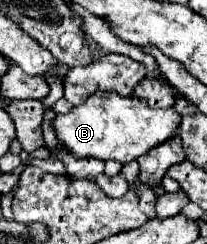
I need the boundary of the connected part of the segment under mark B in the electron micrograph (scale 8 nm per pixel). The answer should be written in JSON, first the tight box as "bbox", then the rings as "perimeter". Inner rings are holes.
{"bbox":[53,93,181,163],"perimeter":[[[95,93],[83,105],[73,107],[71,113],[57,115],[53,121],[59,145],[67,147],[75,157],[97,157],[129,163],[145,155],[151,147],[157,147],[171,137],[181,123],[181,115],[175,107],[153,109],[139,97],[121,97],[117,93]]]}

